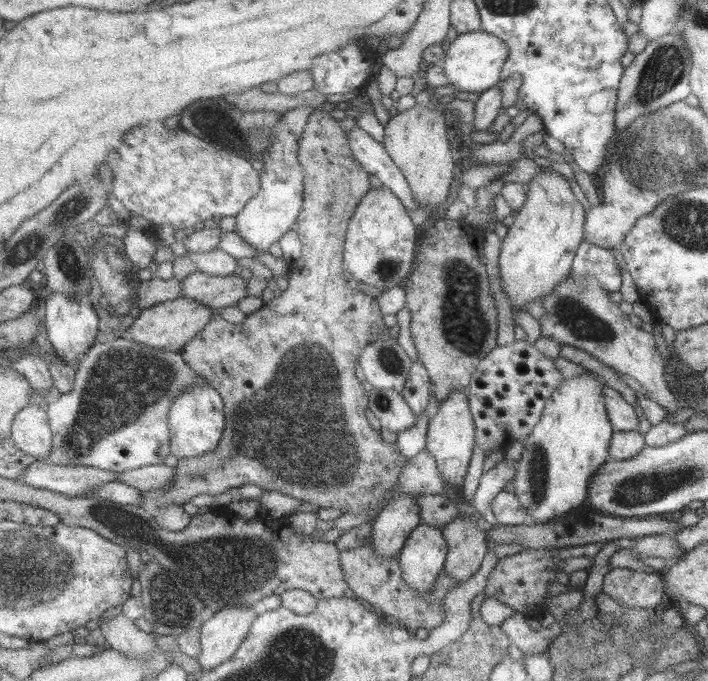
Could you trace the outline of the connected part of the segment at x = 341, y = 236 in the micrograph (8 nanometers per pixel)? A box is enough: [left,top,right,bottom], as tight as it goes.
[142,110,409,514]

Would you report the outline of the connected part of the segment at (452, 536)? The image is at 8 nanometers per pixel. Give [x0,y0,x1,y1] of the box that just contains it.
[441,515,488,582]

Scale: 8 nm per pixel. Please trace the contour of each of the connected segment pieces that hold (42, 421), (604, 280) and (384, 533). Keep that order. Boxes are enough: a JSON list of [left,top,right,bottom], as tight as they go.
[[12,404,53,460],[570,241,621,292],[374,493,422,557]]

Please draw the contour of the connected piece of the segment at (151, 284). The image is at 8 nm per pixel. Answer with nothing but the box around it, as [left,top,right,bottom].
[138,276,183,310]

